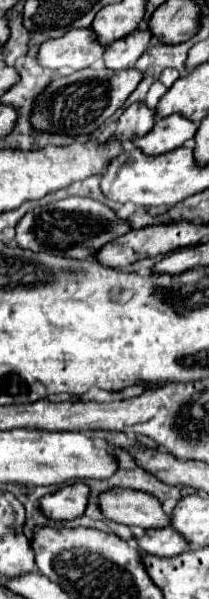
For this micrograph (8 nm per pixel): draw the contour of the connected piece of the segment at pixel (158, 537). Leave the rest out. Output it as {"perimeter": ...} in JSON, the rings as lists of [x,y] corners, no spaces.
{"perimeter":[[[175,528],[147,530],[143,538],[137,538],[137,544],[147,554],[163,556],[163,558],[173,558],[193,548],[191,542],[187,542],[179,532],[175,532]]]}

